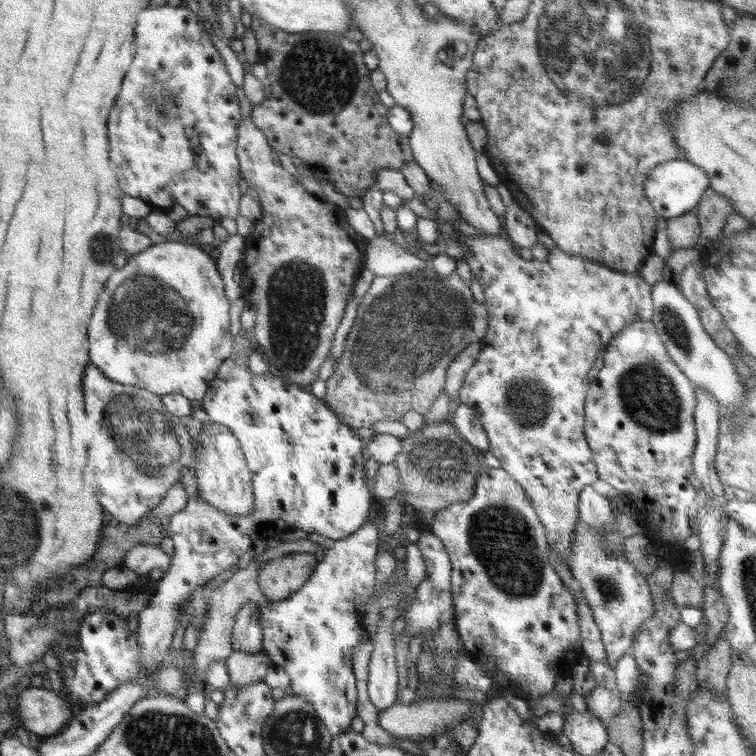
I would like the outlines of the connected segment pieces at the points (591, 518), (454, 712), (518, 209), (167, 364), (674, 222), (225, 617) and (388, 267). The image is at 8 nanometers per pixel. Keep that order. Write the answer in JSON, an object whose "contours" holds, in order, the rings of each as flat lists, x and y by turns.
{"contours":[[[588,485,580,491,578,513,579,520,588,523,590,527,600,529,606,523,612,523,612,530,618,530,609,499,598,493,592,485]],[[434,699,434,700,416,700,414,702,410,702,409,704,403,704,400,701,397,701,391,708,387,710,380,711,379,714,379,724,387,730,387,732,392,737,402,737,411,739,416,741,416,743,424,742,425,740,429,740,433,738,436,734,441,734,441,732,450,732,452,728,461,724,461,722,465,722,467,718,471,718,471,714,477,708,482,708,482,706,478,706,478,703,471,702,470,700,462,700,462,699]],[[518,202,507,206,502,223,514,246,532,249,537,244,536,221]],[[182,242,153,244,140,254,130,257,129,262,122,268,116,268,112,276,105,282,105,287,99,294,90,322,88,322,88,356,91,365,97,367,104,375,120,384,134,385,161,396,180,393,190,400,200,401,209,389,210,382,216,377,219,367,233,352,232,344,234,344,234,337,230,335,229,301,228,298,225,298,225,286,216,269,217,264,202,249,194,245,182,244]],[[691,210,676,218,667,219,666,224,672,253,678,249,690,249,698,245,701,229,695,211]],[[300,539,298,541,284,541,273,547,272,549,266,549,260,556,256,556,250,561,250,563,242,569,234,569,234,573,231,578,228,578,220,587,211,592,208,597,208,614,204,618,204,624,198,632,197,645,194,648,194,668,200,678,204,678,208,672,208,668,212,662,225,662,228,655,232,653,232,631,234,623,236,622,236,613,240,612,242,604,250,601,259,602,259,604,271,604,268,599,262,594,260,587,258,586,258,570,266,564,266,560,272,560,272,558,280,558,286,554,292,552,300,553,312,553,322,552,327,550,326,544,324,546,318,542,312,542,307,539]],[[391,236,376,237,365,249,364,268,374,277,395,276,402,272,424,270,431,263,399,246]]]}

